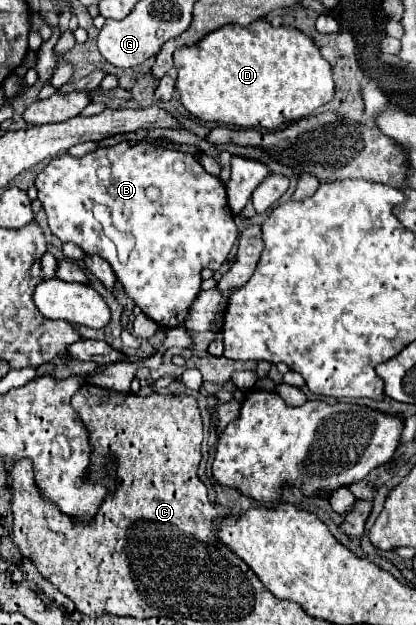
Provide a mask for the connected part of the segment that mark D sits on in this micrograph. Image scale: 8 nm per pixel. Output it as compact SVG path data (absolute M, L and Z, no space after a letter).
M265 19L253 21L247 27L225 25L191 47L175 51L175 67L179 71L177 91L183 107L197 119L217 121L235 127L263 127L275 129L283 123L303 119L317 107L331 101L335 93L333 73L329 63L321 57L313 39L293 27L273 27Z

